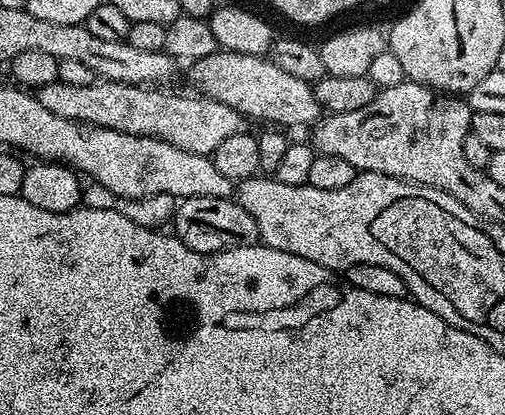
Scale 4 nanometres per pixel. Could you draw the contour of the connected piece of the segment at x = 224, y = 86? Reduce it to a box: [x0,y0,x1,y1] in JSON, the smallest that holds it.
[187,48,321,128]

